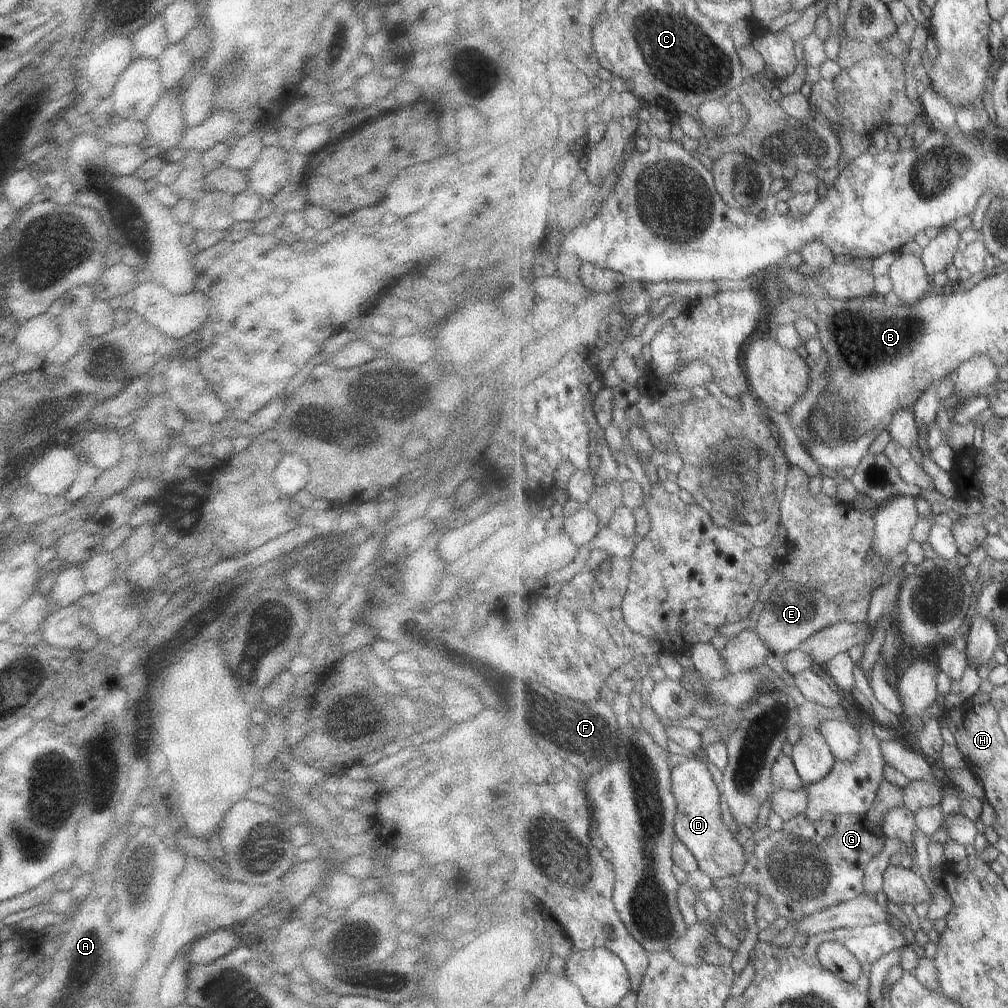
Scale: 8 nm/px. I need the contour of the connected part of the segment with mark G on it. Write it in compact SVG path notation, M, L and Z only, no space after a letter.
M843 813L842 815L826 815L821 821L811 822L806 814L800 814L791 820L784 821L782 829L769 832L769 836L759 841L754 847L754 854L746 864L746 870L735 877L735 885L731 885L723 893L724 904L732 912L736 920L745 912L745 888L753 885L756 888L757 900L762 894L777 908L776 916L784 916L789 922L796 922L825 910L839 903L846 903L862 894L866 870L870 862L886 848L886 834L881 825L873 824L866 815Z

